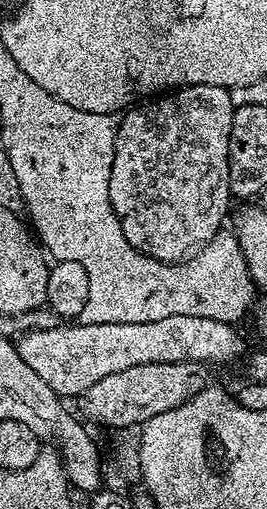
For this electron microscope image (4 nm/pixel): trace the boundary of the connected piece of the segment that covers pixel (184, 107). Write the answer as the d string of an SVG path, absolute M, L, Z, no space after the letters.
M193 85L192 87L180 87L170 93L163 93L158 97L140 101L118 120L119 128L117 129L115 152L111 158L113 169L109 173L109 199L115 210L115 215L121 221L121 229L125 233L125 239L135 249L162 263L177 263L188 258L203 244L208 243L224 226L223 218L226 217L227 210L229 210L229 215L232 210L231 203L233 204L233 196L230 191L229 155L235 109L236 107L230 100L228 88L217 85Z

